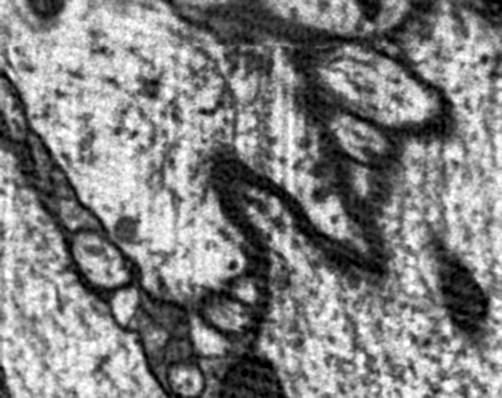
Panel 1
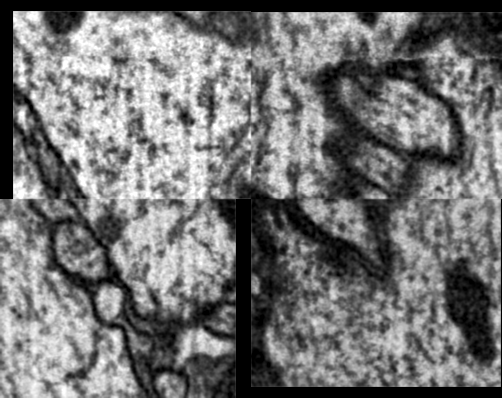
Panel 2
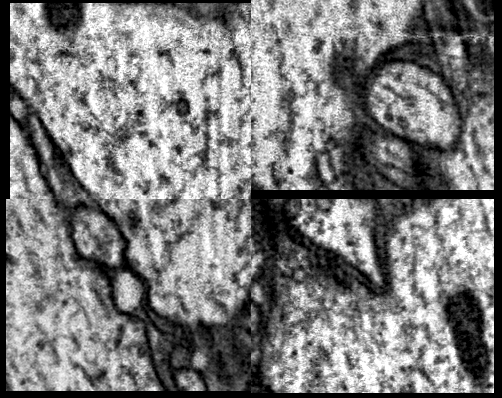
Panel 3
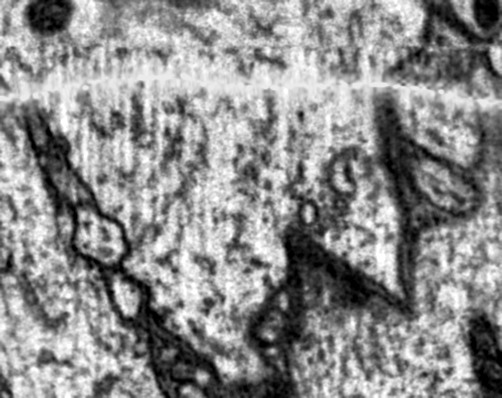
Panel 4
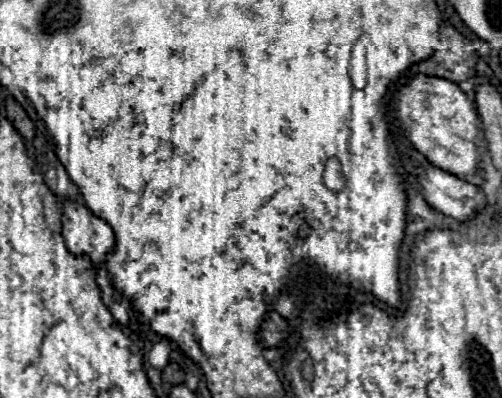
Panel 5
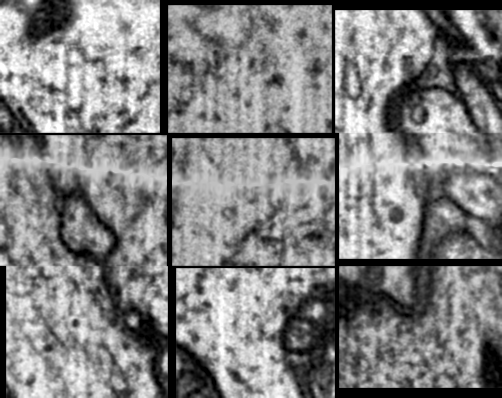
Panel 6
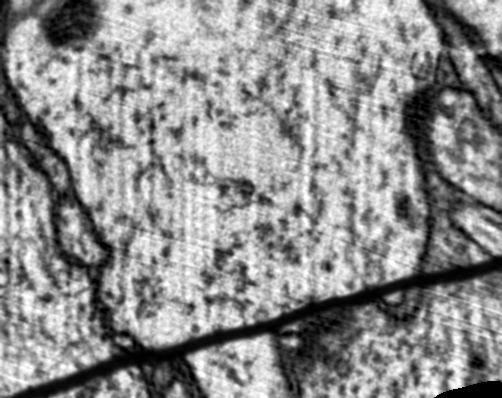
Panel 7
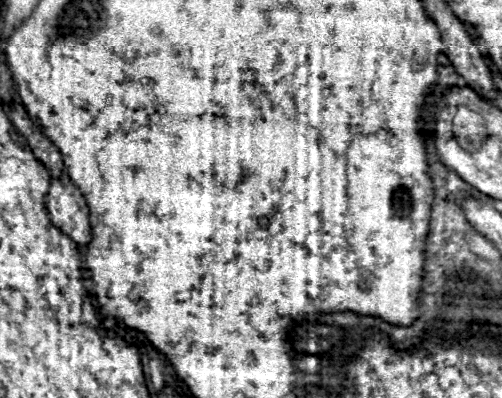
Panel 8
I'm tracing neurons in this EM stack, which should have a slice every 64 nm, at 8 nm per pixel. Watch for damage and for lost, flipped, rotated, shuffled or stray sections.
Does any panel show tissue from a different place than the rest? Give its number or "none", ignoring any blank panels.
none

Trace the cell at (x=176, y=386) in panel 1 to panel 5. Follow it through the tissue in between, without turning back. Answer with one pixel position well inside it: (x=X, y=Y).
(x=183, y=397)

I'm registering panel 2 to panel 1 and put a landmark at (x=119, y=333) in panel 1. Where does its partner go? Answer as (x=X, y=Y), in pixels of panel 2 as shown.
(x=104, y=332)

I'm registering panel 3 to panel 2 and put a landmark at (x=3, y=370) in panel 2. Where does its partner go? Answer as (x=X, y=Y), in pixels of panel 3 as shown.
(x=23, y=364)

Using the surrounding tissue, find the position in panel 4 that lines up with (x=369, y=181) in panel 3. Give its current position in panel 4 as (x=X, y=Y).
(x=386, y=191)

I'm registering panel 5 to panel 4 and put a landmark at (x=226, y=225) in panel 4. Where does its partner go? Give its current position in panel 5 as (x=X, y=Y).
(x=218, y=225)

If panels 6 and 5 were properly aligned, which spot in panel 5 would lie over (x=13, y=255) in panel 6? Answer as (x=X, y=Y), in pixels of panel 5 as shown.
(x=8, y=253)

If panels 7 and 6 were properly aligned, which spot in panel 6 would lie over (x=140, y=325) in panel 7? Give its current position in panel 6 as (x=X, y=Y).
(x=146, y=307)

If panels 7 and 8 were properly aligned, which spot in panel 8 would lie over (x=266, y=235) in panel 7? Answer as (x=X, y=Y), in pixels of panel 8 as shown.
(x=263, y=226)

